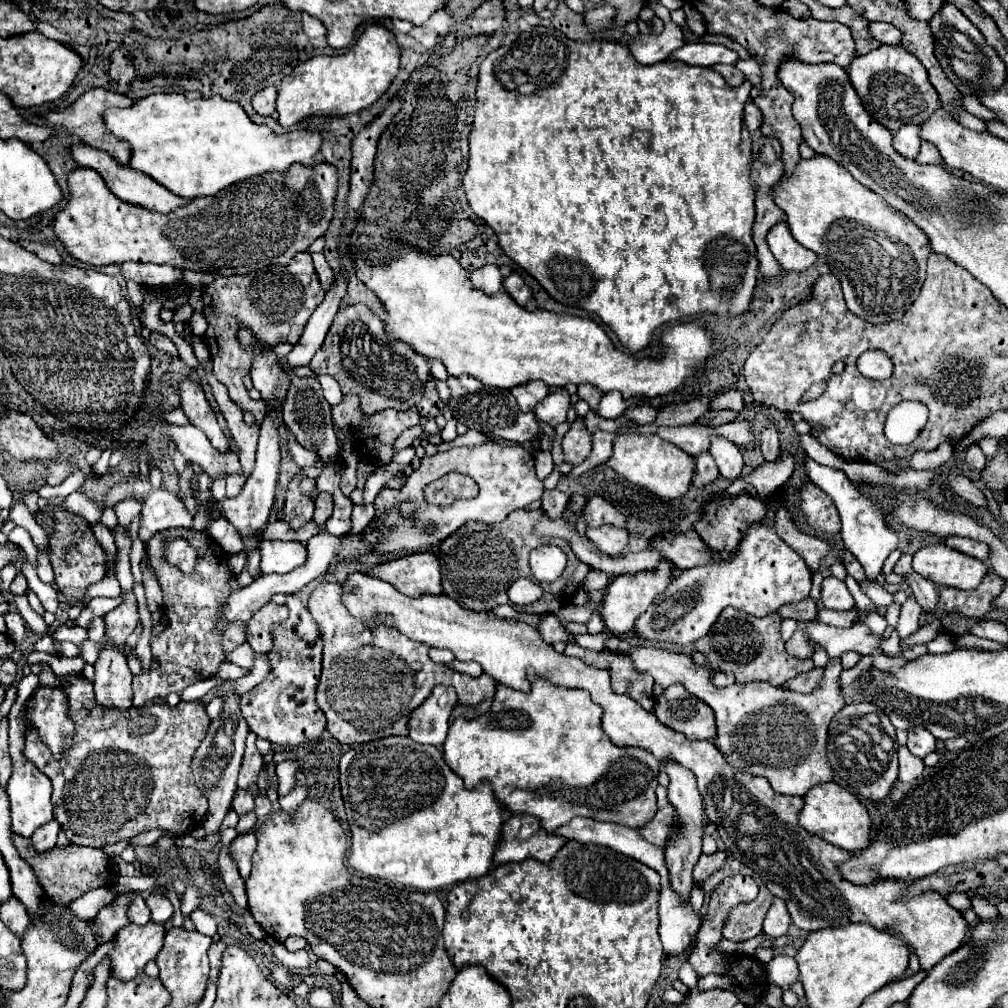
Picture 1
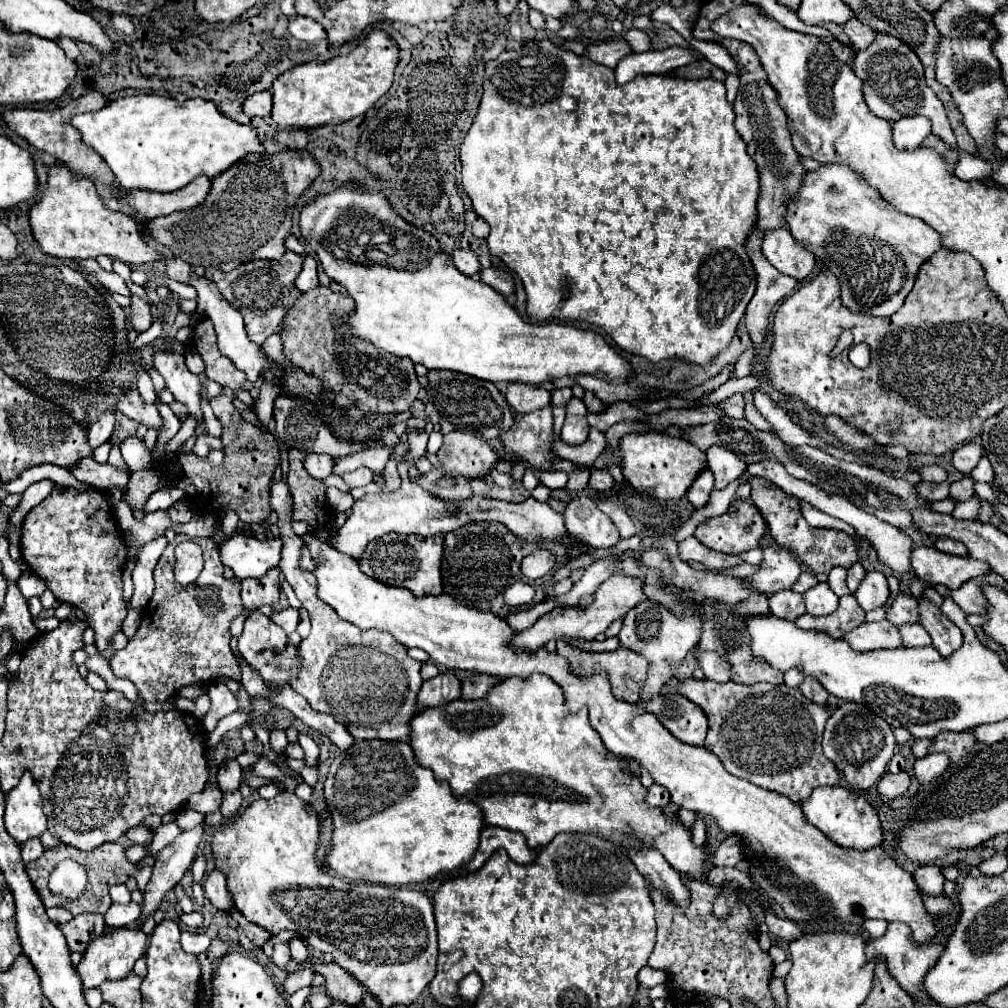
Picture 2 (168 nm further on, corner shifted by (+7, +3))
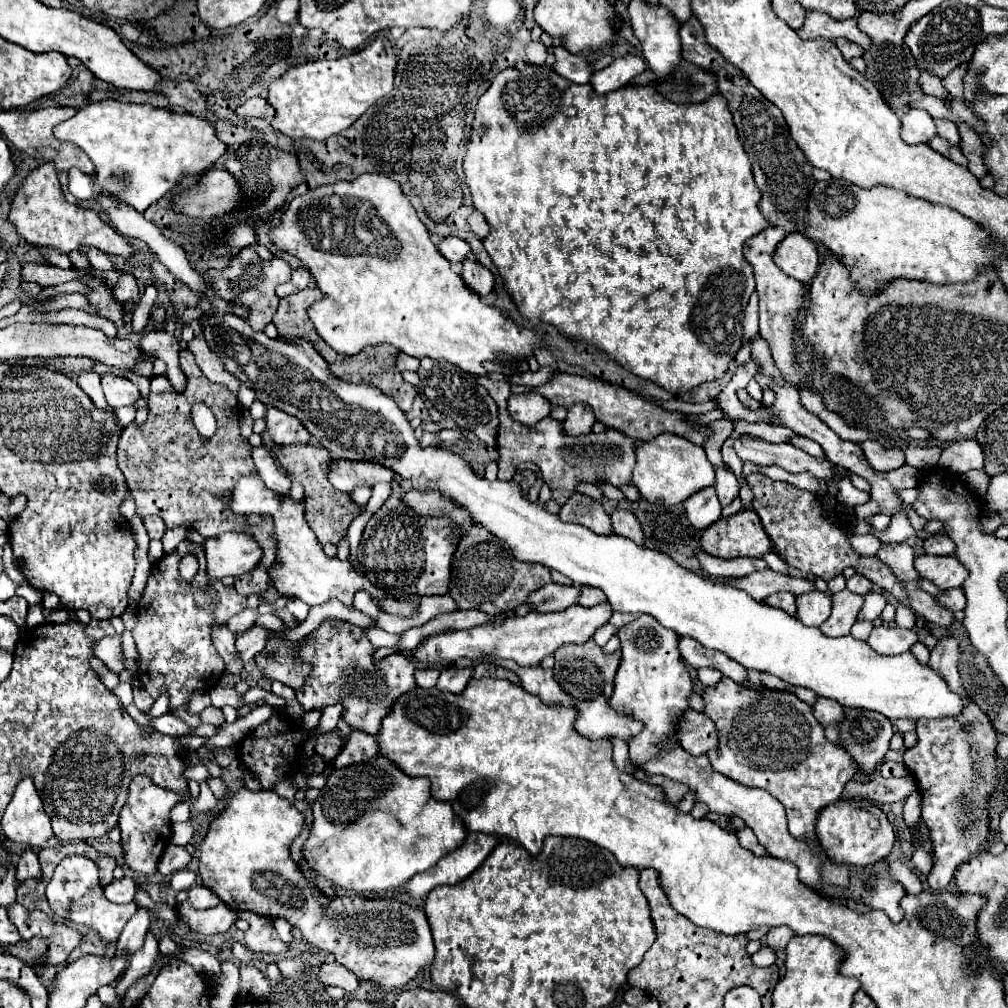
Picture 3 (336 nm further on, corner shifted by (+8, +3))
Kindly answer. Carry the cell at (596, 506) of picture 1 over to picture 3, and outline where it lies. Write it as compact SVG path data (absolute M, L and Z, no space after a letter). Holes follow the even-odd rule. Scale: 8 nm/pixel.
M616 509L612 515L612 527L616 535L632 539L636 545L642 545L642 529L636 517L628 509Z

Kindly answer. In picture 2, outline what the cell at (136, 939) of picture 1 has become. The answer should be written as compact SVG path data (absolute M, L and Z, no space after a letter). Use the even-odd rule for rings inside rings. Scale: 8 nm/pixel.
M113 929L109 935L101 935L89 941L83 959L75 967L77 975L83 981L83 989L99 987L103 981L123 979L127 973L133 971L133 965L145 953L145 947L147 947L147 935L141 929Z

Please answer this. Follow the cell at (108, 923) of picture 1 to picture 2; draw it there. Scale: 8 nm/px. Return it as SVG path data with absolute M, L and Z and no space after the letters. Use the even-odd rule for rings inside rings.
M81 913L77 917L73 917L67 923L61 923L59 929L63 931L65 939L67 939L67 947L71 953L83 953L87 943L93 937L99 937L103 933L105 927L105 919L99 913Z

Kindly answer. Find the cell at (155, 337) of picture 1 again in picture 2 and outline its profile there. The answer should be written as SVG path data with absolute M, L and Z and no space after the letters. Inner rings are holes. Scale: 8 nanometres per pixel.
M131 295L131 307L129 309L131 309L129 321L135 327L135 331L137 333L147 331L151 327L151 307L149 307L149 303L143 301L137 295Z

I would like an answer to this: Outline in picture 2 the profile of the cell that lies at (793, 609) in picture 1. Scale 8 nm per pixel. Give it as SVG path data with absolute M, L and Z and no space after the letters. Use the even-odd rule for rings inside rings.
M781 591L769 597L769 611L777 617L783 617L787 621L795 621L805 613L805 601L801 593L795 591Z

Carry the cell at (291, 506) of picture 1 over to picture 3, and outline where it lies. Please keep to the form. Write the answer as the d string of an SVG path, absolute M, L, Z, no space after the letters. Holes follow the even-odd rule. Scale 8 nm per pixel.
M286 445L276 453L276 457L282 463L282 467L286 469L288 479L296 481L304 487L304 509L306 509L304 517L306 517L310 529L316 533L318 541L322 545L326 545L326 543L338 545L338 541L342 539L348 525L362 509L354 501L350 501L348 493L340 493L340 491L332 489L332 485L328 485L326 467L330 461L330 453L324 447L316 447L316 445Z

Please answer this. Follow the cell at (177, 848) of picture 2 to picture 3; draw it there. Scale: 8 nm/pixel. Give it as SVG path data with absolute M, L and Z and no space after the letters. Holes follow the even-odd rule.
M138 909L134 913L134 917L126 923L120 939L118 939L118 949L116 953L122 953L122 951L128 951L128 953L134 953L142 947L144 943L144 935L148 931L148 925L150 925L150 911L148 909Z

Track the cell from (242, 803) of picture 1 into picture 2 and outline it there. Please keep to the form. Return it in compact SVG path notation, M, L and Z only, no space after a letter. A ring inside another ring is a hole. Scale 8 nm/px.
M225 759L225 765L221 765L217 779L219 779L221 791L235 791L235 789L239 789L241 765L237 763L237 759Z

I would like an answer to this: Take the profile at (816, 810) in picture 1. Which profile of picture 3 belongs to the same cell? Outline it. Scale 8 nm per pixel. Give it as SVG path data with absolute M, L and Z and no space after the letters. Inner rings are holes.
M838 799L828 803L816 817L816 835L830 859L858 867L866 867L884 859L894 847L894 829L884 811L872 803L856 799Z

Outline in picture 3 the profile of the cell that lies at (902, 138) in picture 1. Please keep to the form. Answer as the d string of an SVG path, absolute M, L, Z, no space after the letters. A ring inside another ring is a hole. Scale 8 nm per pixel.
M910 109L902 115L900 137L904 143L928 143L936 135L934 119L922 109Z

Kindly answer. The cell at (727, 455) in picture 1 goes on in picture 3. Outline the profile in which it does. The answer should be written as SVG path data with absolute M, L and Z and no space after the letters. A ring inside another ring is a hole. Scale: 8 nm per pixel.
M728 465L716 467L716 493L722 505L728 505L734 497L738 497L738 479L734 475L734 471Z

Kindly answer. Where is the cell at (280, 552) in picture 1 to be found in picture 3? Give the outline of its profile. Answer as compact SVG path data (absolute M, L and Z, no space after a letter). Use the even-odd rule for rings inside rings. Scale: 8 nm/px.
M220 533L216 537L206 539L206 561L208 561L208 573L212 579L222 577L240 577L250 573L260 565L262 547L258 541L248 533Z

